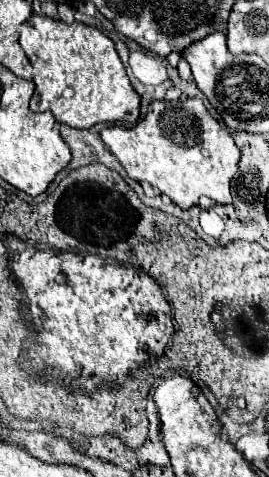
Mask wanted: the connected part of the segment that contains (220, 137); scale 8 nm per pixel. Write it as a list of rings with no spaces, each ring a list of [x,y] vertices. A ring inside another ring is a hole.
[[[200,99],[152,101],[140,123],[132,127],[106,127],[100,131],[100,137],[130,179],[158,187],[180,209],[198,205],[200,197],[232,203],[230,179],[238,171],[240,149]]]

